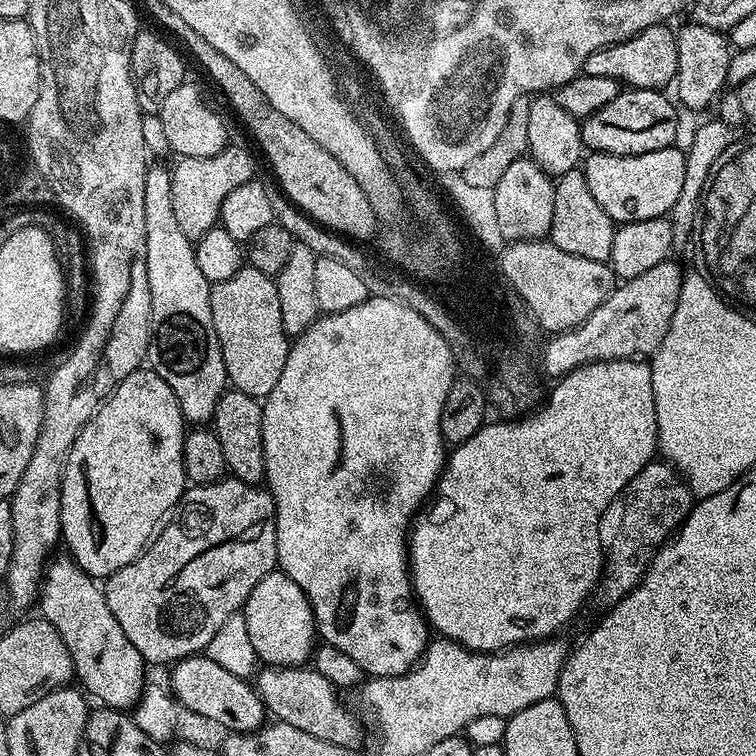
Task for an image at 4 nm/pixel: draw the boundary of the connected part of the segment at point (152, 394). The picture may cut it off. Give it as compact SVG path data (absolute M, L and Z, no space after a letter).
M141 366L135 372L131 372L124 381L112 391L111 396L101 404L100 408L92 417L90 422L78 434L78 438L72 447L74 451L80 452L84 460L88 460L88 480L92 480L92 500L96 500L96 512L100 512L100 524L104 524L104 548L92 556L92 560L84 560L84 571L93 578L107 578L113 576L122 566L134 562L145 548L152 543L158 529L173 515L174 509L179 505L186 491L186 477L184 474L184 438L186 435L186 421L182 410L178 406L178 398L174 398L174 390L162 382L162 378L157 372L153 372L151 367Z

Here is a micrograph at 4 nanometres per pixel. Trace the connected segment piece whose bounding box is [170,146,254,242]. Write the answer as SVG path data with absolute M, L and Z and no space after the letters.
M229 146L221 150L218 154L214 154L210 158L190 158L185 156L175 161L176 165L171 165L172 173L172 193L174 197L174 215L178 226L182 230L182 234L186 234L186 238L190 238L193 242L205 236L206 233L217 227L220 219L220 207L222 202L226 202L226 194L230 194L230 190L234 190L234 186L242 186L242 182L250 182L254 179L252 172L252 156L244 148L235 148Z

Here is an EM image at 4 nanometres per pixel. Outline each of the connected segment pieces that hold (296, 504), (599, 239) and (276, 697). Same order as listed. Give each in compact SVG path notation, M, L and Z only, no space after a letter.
M369 295L368 299L363 300L358 306L350 306L350 310L342 310L341 312L330 312L321 315L315 320L310 327L307 328L300 336L295 337L291 341L288 357L286 358L286 370L282 370L282 378L278 378L278 383L274 385L274 390L270 390L268 396L263 397L261 410L261 430L262 430L262 450L264 451L265 470L263 479L266 481L266 487L271 492L274 502L276 503L276 562L279 571L286 573L290 578L294 578L294 582L298 582L298 586L306 594L306 598L312 607L312 613L316 619L316 631L319 639L323 643L330 646L338 646L338 650L343 650L346 654L350 654L350 658L354 658L354 662L358 662L358 666L369 677L378 676L400 676L403 672L409 672L420 657L424 655L430 643L430 629L428 621L424 619L424 613L420 611L417 601L414 599L412 591L412 581L410 579L410 569L408 566L408 534L410 525L417 512L420 511L422 505L431 497L436 481L440 479L440 471L444 468L446 459L446 445L442 438L442 430L440 429L440 415L442 414L442 402L446 402L446 394L450 394L450 386L453 380L457 379L457 362L451 354L451 348L447 344L442 334L430 326L426 318L408 306L402 306L399 302L392 302L390 298L382 295Z
M572 168L555 181L554 190L554 222L550 239L558 250L566 250L566 254L574 254L578 258L594 258L607 262L610 258L610 246L614 246L614 234L617 225L598 206L594 194L590 194L590 186L586 186L586 178L580 168Z
M264 666L255 673L254 687L256 693L262 698L264 707L269 713L272 712L277 721L289 723L290 726L296 726L300 730L312 734L315 738L325 739L326 742L337 743L338 746L359 749L361 721L358 719L357 713L352 712L346 705L340 701L341 693L330 682L326 682L326 678L322 678L322 674L318 674L315 667L301 666L298 668L273 668Z

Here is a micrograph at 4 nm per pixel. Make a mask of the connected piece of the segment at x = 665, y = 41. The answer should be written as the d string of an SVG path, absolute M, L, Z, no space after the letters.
M667 23L655 24L637 36L600 48L586 58L583 74L598 74L601 78L614 78L628 88L655 88L664 90L675 81L678 70L678 50L675 31Z

